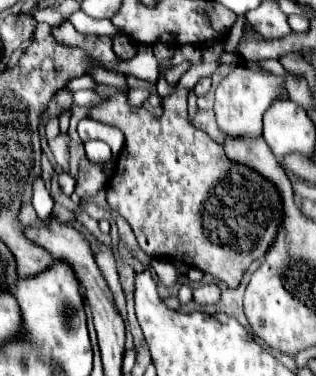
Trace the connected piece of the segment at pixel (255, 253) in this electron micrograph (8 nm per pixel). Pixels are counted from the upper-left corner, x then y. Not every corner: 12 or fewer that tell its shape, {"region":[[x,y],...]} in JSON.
{"region":[[207,42],[155,118],[91,110],[125,146],[107,182],[145,254],[237,288],[283,220],[271,180],[187,118]]}

